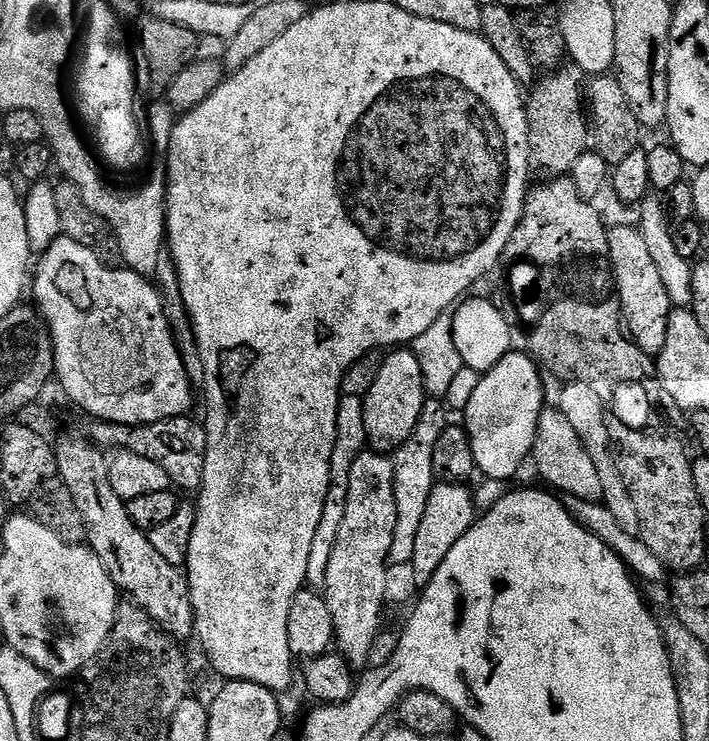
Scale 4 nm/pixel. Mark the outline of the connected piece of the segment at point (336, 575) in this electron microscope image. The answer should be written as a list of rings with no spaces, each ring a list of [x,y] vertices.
[[[371,450],[356,455],[354,466],[350,466],[346,514],[342,514],[342,526],[338,526],[322,585],[322,595],[330,606],[336,631],[335,647],[356,670],[369,663],[367,660],[372,656],[372,647],[380,632],[380,615],[386,610],[387,555],[398,519],[392,463],[387,455]]]

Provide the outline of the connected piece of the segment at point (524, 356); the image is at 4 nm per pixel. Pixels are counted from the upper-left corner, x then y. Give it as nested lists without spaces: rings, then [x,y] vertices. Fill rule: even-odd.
[[[513,350],[506,353],[502,362],[498,362],[498,366],[483,373],[469,405],[462,411],[462,424],[472,443],[474,462],[479,475],[489,480],[511,481],[511,476],[523,466],[524,460],[526,464],[536,441],[540,416],[546,407],[543,380],[545,377],[542,375],[542,369],[527,351],[524,352]]]

